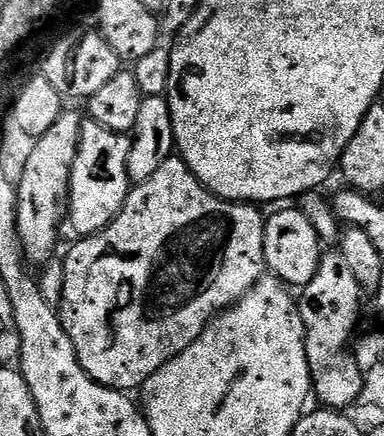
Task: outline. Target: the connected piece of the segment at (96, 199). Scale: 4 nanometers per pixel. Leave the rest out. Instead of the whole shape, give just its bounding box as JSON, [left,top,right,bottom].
[66,120,131,237]

